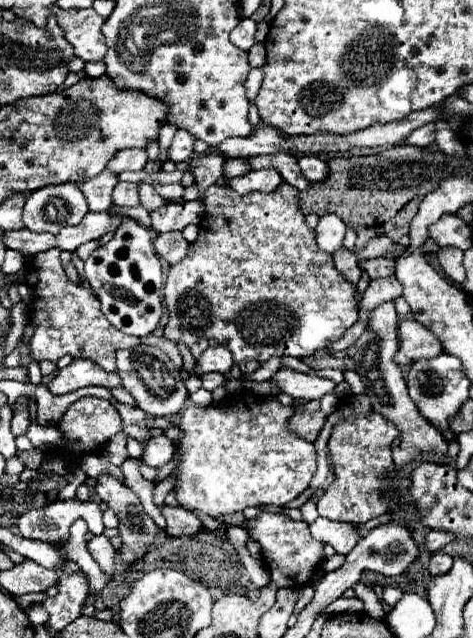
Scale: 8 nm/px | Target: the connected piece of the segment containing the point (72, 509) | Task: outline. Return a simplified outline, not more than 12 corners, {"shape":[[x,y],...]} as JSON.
{"shape":[[58,500],[18,518],[24,538],[70,536],[84,518],[102,534],[102,510],[92,500]]}

